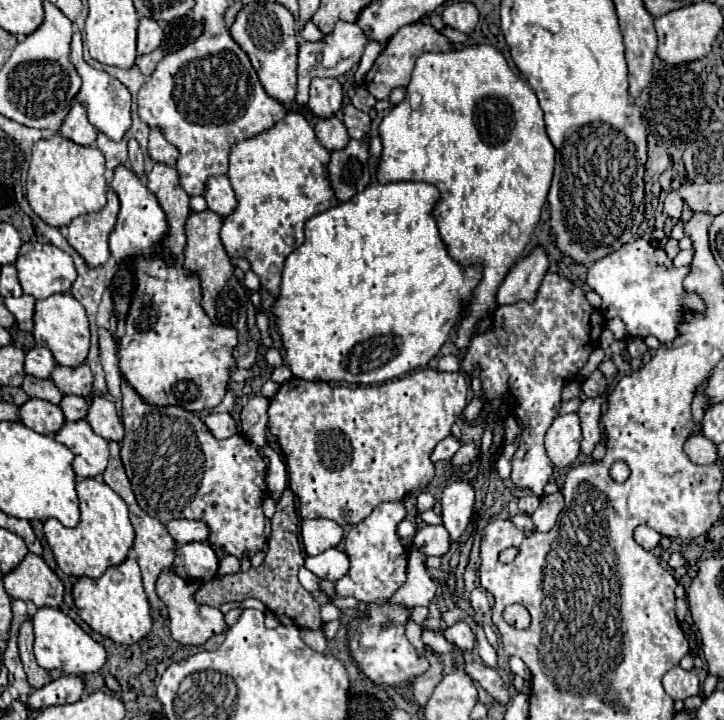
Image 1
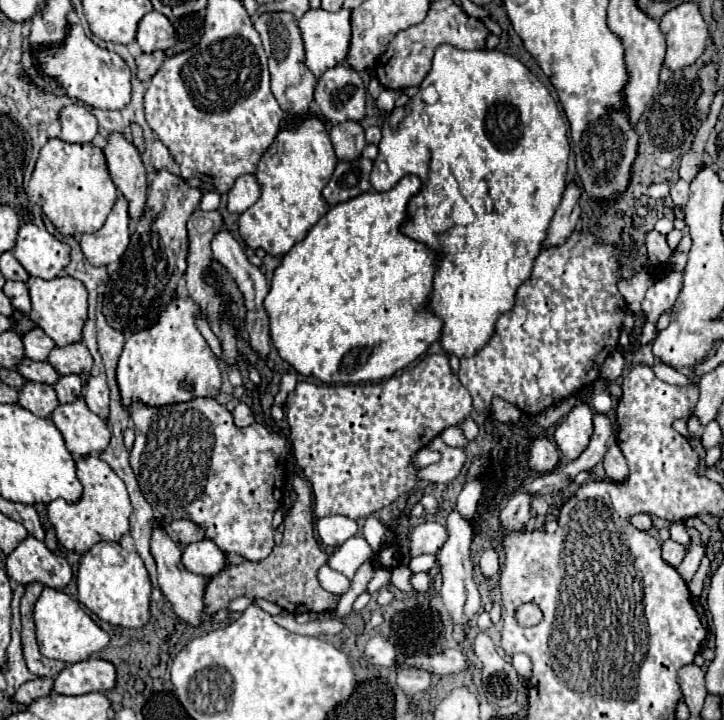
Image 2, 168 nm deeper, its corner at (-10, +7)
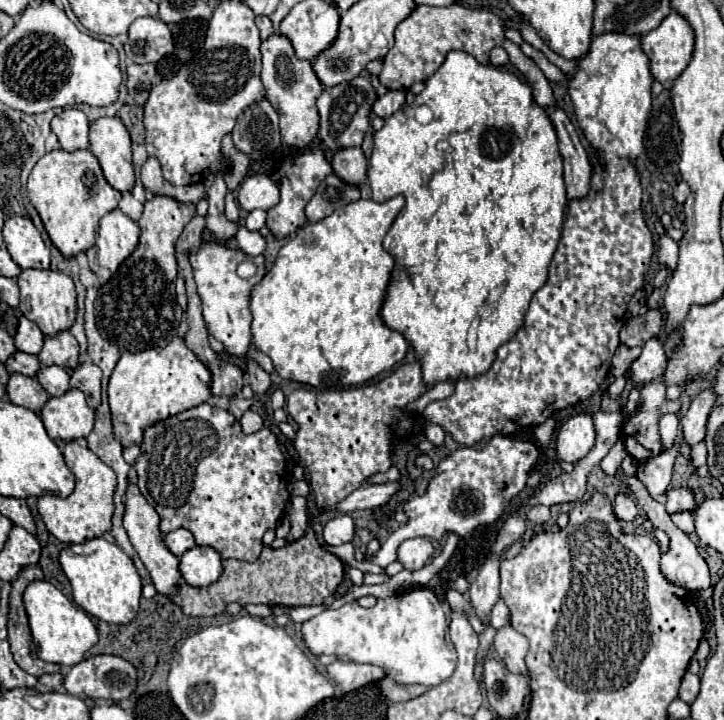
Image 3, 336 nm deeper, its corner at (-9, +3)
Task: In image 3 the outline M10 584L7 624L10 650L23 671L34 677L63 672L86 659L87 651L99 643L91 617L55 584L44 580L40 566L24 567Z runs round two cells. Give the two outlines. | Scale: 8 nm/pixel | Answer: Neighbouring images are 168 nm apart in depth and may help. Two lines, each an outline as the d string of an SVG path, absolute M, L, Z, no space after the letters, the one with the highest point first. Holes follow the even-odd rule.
M40 566L24 567L24 569L20 570L20 574L16 576L16 580L10 583L12 589L10 598L8 598L7 628L10 650L17 665L34 677L64 671L62 666L55 663L47 663L47 661L42 661L37 656L37 645L32 639L27 611L24 609L24 590L27 589L32 581L42 580L44 580L44 571L41 570Z
M47 580L32 581L24 590L24 609L27 611L32 639L37 645L37 656L47 663L68 669L86 659L86 653L99 643L97 628L86 611L69 600L55 584Z

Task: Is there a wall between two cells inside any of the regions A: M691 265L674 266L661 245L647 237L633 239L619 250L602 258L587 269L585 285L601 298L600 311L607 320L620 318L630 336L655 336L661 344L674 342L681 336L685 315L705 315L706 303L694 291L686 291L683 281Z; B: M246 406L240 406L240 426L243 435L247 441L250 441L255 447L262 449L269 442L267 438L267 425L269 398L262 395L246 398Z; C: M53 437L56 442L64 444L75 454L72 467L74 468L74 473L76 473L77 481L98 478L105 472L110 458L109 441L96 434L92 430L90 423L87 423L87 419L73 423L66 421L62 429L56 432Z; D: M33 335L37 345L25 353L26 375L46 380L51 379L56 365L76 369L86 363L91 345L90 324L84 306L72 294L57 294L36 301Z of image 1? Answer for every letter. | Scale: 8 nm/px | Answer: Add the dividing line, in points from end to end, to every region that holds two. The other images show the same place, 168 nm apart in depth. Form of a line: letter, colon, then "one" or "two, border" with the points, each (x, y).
A: one
B: one
C: one
D: two, border (37, 345), (45, 347), (57, 364)

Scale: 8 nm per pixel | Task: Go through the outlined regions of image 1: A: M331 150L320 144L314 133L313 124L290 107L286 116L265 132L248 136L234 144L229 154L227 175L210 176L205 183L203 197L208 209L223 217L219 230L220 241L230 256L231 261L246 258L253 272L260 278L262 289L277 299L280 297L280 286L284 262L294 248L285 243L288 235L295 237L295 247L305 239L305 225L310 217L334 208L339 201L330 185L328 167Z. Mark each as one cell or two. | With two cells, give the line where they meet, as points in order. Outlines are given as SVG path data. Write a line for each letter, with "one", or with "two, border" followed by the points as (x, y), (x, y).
A: two, border (227, 175), (235, 195), (236, 205), (231, 212), (223, 217)

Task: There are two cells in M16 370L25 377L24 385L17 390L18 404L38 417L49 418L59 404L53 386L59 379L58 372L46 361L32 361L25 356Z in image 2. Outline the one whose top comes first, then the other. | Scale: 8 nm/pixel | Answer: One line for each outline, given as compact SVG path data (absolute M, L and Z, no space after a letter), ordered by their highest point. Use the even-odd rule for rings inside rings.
M24 356L24 359L16 365L16 370L25 380L55 385L59 379L58 372L46 361L32 361Z
M25 380L17 392L18 404L38 417L49 418L59 404L54 386L45 383Z

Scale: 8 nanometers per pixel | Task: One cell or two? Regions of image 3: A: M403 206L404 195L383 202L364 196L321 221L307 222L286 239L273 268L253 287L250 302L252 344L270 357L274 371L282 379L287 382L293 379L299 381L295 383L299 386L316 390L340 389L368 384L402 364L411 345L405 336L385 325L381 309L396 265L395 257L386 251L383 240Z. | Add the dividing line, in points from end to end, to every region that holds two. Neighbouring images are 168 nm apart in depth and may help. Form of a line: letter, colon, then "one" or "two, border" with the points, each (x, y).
A: one

